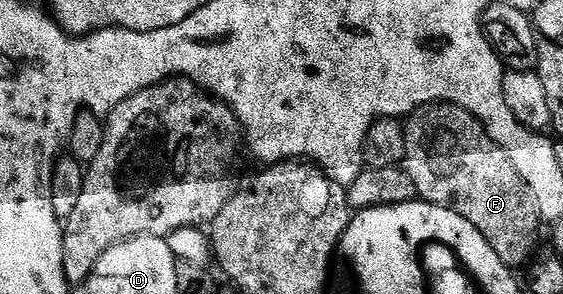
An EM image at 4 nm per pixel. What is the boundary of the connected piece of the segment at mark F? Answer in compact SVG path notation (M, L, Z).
M440 101L423 105L410 114L406 118L403 134L405 151L401 168L413 179L418 200L427 201L430 205L440 205L449 211L457 211L461 219L469 219L469 223L473 223L473 227L477 227L477 231L485 235L489 247L497 251L497 259L501 259L501 263L512 267L523 264L526 266L532 260L536 252L535 244L539 241L539 225L541 226L539 208L525 179L517 175L517 167L513 167L513 159L505 155L499 142L489 136L483 124L459 105Z

